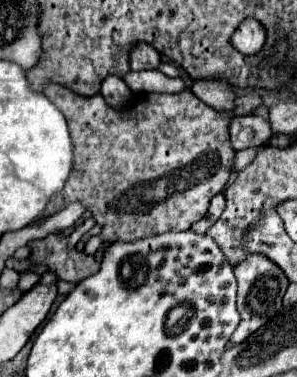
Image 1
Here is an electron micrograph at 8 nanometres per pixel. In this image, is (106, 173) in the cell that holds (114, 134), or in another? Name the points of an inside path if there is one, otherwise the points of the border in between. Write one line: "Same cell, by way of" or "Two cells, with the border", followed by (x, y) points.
Same cell, by way of (104, 154)

